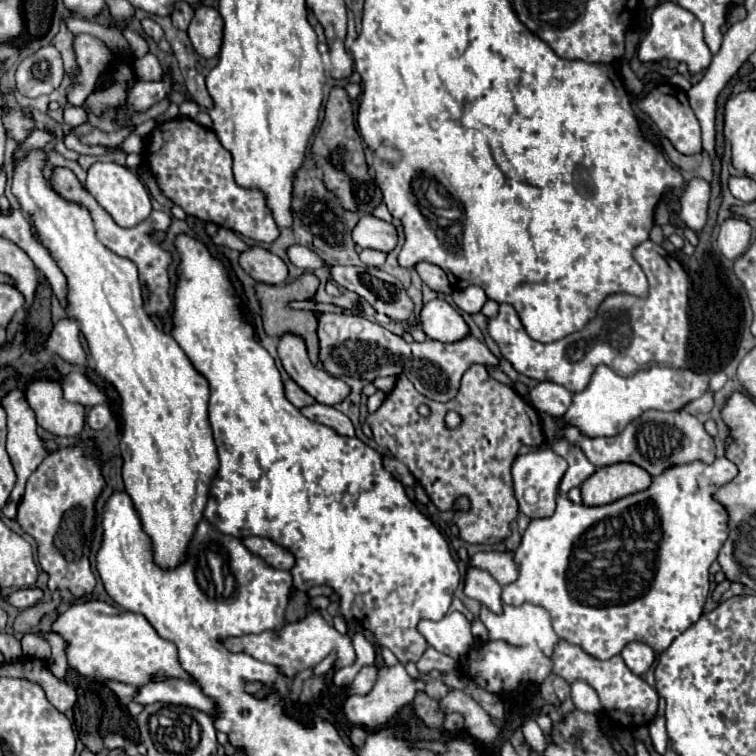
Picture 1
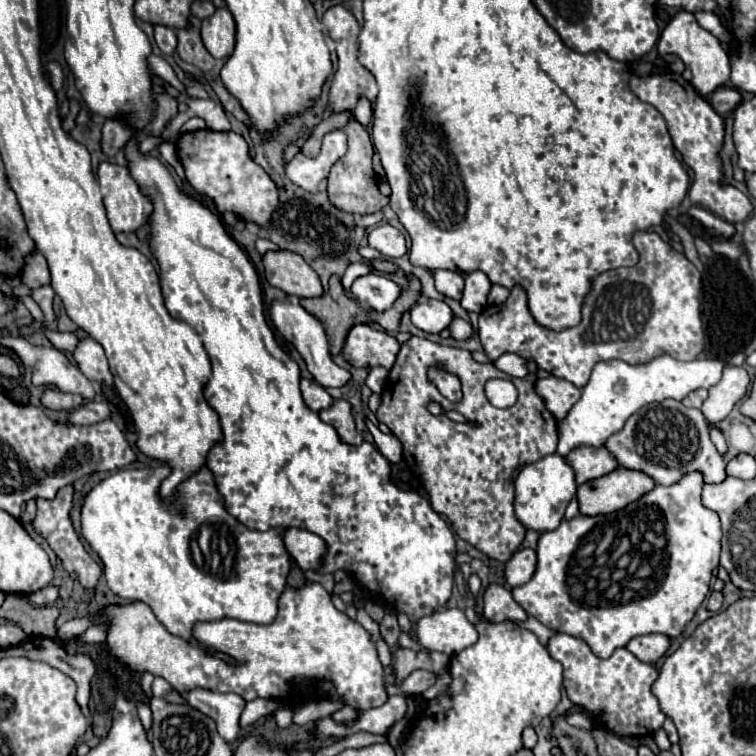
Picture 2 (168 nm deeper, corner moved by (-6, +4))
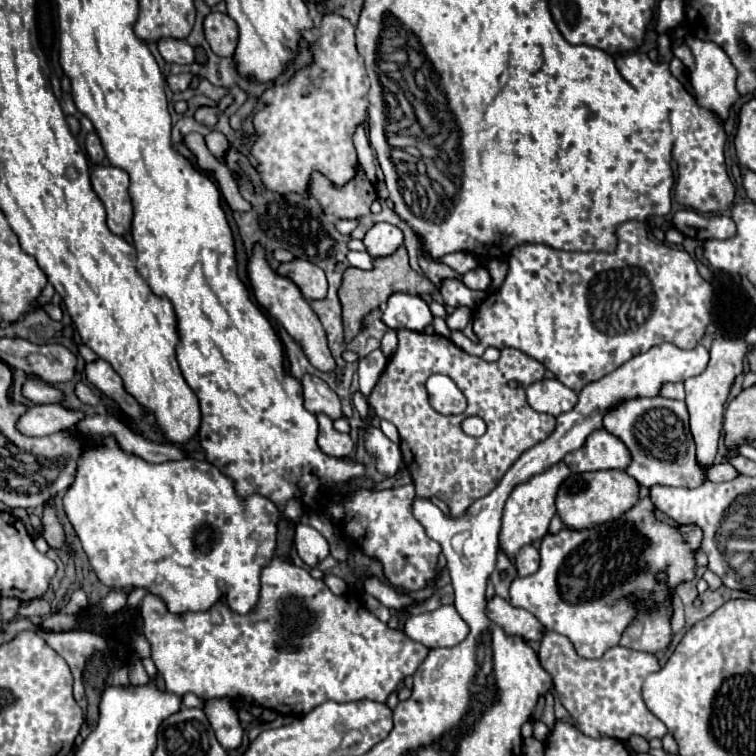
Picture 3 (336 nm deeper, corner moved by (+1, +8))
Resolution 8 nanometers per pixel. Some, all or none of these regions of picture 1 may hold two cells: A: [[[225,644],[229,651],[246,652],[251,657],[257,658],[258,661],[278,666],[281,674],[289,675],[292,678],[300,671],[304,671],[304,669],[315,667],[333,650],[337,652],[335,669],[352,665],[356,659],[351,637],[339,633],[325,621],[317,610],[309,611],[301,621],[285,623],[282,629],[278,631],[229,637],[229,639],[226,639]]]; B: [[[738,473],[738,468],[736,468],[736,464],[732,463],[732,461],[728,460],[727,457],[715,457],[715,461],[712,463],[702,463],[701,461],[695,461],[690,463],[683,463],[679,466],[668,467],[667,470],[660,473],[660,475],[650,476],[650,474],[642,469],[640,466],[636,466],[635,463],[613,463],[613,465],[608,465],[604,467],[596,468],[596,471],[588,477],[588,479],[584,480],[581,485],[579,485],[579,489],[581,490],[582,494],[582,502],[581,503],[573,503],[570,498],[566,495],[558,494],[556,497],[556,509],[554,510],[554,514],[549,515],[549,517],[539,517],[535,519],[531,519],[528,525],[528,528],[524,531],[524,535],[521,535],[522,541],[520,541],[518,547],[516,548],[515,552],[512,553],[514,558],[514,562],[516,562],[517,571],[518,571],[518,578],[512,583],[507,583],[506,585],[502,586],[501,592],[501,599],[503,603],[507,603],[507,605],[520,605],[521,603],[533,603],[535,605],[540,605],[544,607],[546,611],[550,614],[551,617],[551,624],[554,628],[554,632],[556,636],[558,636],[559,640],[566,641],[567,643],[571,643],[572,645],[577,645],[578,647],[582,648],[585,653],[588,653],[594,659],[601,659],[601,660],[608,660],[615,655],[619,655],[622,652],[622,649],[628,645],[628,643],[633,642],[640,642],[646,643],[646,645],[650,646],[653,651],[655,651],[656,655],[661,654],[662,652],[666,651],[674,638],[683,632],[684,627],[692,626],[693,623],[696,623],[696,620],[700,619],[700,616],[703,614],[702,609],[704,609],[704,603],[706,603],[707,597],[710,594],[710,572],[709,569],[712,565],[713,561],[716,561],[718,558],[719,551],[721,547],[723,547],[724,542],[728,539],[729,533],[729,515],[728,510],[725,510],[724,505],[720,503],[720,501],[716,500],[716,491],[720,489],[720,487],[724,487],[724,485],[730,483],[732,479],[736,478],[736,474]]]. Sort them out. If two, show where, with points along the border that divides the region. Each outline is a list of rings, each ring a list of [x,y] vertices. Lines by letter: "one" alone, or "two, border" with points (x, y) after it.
A: one
B: two, border (653, 476), (646, 488), (611, 502), (581, 502)

